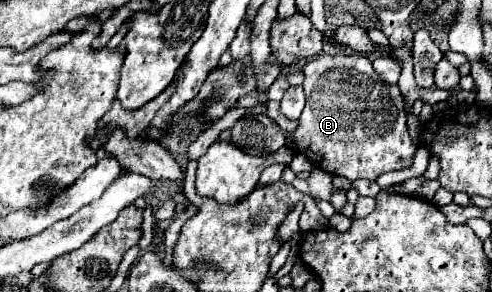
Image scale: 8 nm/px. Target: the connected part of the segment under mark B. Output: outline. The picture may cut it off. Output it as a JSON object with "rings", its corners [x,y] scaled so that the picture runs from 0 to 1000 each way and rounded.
{"rings":[[[652,182],[636,209],[616,223],[616,312],[624,332],[620,373],[608,401],[608,435],[600,455],[600,503],[616,531],[624,531],[636,565],[652,572],[673,599],[693,599],[709,620],[750,613],[762,620],[774,592],[807,586],[819,572],[835,572],[843,497],[835,483],[823,401],[823,346],[807,291],[791,291],[770,271],[758,243],[750,195],[742,188],[669,188]]]}

